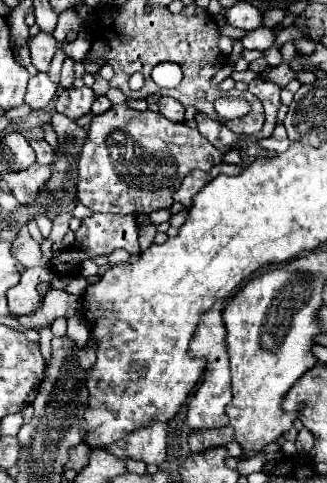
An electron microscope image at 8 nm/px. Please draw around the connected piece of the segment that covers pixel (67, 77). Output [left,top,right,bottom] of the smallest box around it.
[61,59,75,89]

